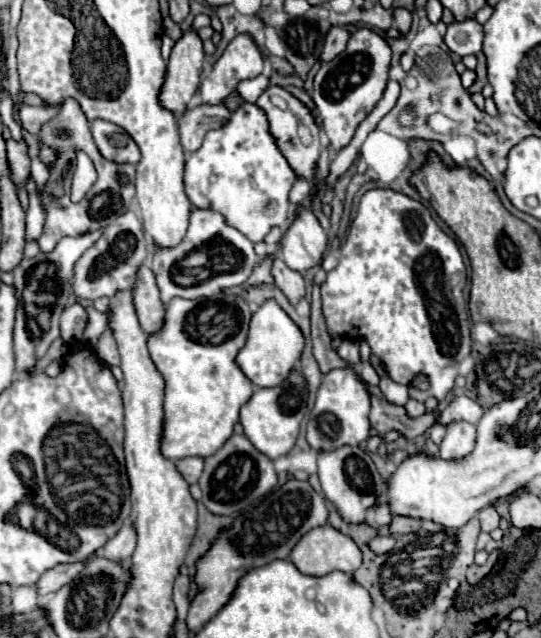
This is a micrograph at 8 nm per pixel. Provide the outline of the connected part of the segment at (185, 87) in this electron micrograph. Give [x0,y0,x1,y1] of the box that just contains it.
[159,28,203,112]

